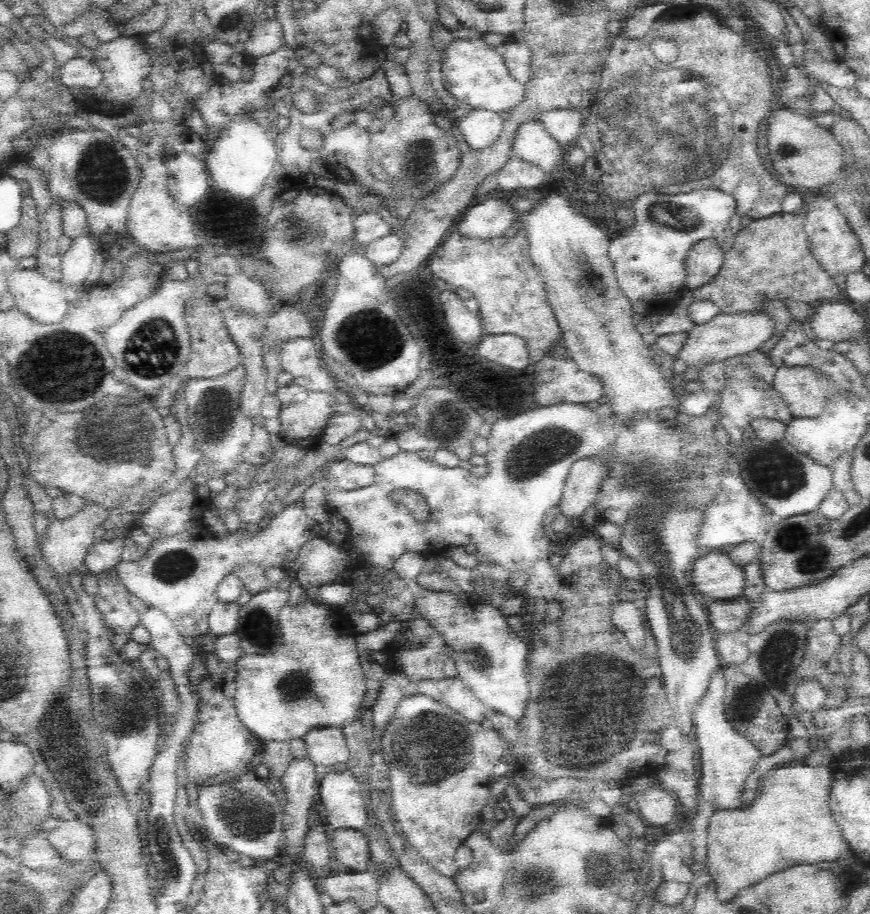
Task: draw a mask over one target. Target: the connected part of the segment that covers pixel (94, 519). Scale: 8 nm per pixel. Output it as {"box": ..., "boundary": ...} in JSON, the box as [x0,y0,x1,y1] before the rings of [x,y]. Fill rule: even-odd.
{"box":[40,502,110,578],"boundary":[[[88,502],[84,506],[84,510],[80,510],[76,516],[66,518],[66,520],[56,520],[50,518],[48,530],[46,534],[40,538],[40,548],[42,548],[42,558],[46,560],[48,566],[52,566],[52,572],[56,572],[56,576],[62,578],[70,578],[72,572],[76,570],[84,570],[84,562],[86,556],[90,552],[90,548],[98,542],[98,538],[94,536],[94,530],[110,518],[110,512],[104,506],[98,506],[94,502]]]}

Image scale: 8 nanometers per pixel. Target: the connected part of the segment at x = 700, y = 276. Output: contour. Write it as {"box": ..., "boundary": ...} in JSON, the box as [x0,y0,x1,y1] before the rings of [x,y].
{"box":[686,238,724,290],"boundary":[[[704,238],[702,242],[696,242],[692,250],[686,256],[686,288],[698,290],[706,286],[724,264],[724,250],[718,246],[716,240]]]}

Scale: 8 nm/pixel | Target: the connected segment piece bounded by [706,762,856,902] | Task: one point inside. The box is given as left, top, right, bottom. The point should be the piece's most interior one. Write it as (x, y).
(788, 823)

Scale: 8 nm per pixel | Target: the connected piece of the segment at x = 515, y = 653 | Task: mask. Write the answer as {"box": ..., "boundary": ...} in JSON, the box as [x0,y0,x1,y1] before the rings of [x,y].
{"box":[394,552,530,722],"boundary":[[[406,552],[394,562],[394,574],[400,576],[406,586],[412,590],[414,606],[420,618],[428,620],[438,634],[442,634],[444,644],[454,650],[454,664],[458,670],[458,678],[470,688],[476,698],[494,712],[502,712],[520,722],[530,694],[528,682],[528,646],[526,638],[516,634],[508,626],[508,614],[502,614],[498,608],[490,604],[480,604],[472,600],[458,600],[452,592],[434,592],[418,586],[418,574],[426,558],[416,552]]]}

